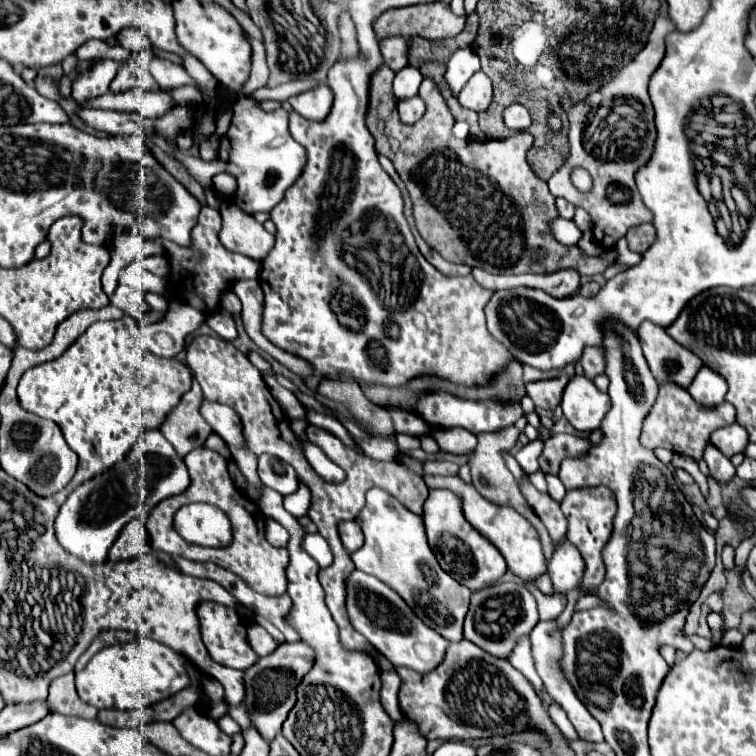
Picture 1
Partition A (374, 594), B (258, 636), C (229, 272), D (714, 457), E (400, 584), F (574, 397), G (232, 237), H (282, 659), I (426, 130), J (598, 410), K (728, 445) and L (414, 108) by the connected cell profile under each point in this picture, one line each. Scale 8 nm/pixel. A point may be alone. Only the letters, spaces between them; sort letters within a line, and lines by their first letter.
A
B
C
D
E
F J
G
H
I
K
L

